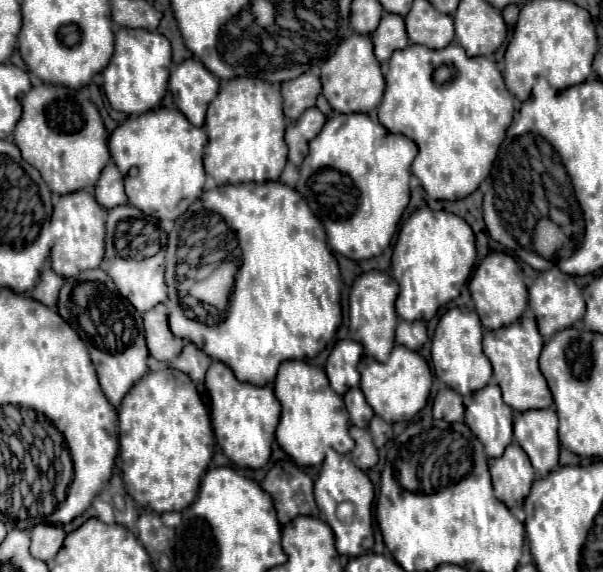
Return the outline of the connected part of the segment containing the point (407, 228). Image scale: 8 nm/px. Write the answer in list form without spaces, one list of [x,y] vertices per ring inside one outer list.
[[[421,207],[401,225],[393,247],[393,277],[399,283],[397,315],[405,321],[429,321],[435,313],[457,299],[463,285],[471,277],[477,259],[475,235],[465,219],[449,211],[433,211]]]

